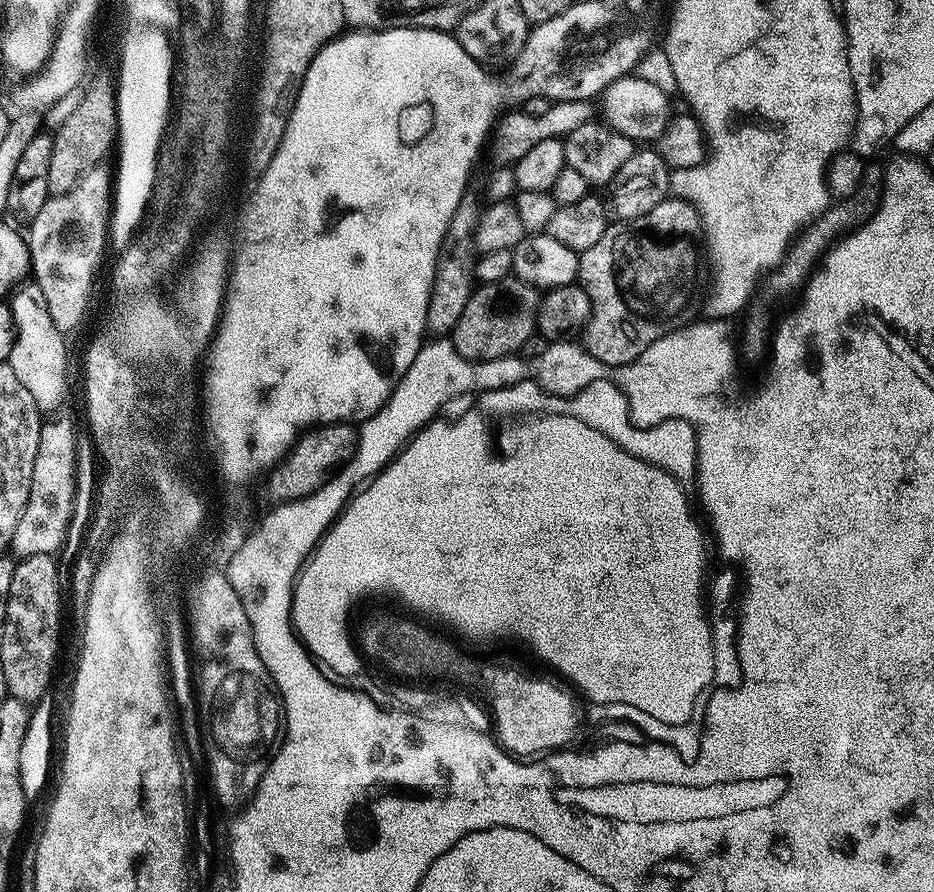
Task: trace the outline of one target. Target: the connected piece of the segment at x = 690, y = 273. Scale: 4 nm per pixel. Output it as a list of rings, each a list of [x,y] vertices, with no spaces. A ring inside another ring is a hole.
[[[669,198],[658,202],[650,214],[637,220],[609,223],[602,238],[579,253],[578,283],[586,290],[592,307],[592,317],[588,319],[586,329],[586,347],[598,362],[609,364],[611,368],[634,362],[654,342],[669,332],[679,332],[701,315],[700,303],[706,300],[704,287],[707,284],[709,287],[710,280],[704,277],[700,246],[702,250],[702,223],[698,210],[686,200]]]

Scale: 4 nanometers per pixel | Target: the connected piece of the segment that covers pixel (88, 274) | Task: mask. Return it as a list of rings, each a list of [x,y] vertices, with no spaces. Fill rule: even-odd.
[[[92,167],[75,186],[61,196],[49,195],[38,216],[30,220],[26,243],[34,283],[46,298],[48,313],[56,331],[69,334],[80,324],[88,308],[88,291],[96,267],[109,243],[109,217],[113,211],[114,176],[110,171]]]

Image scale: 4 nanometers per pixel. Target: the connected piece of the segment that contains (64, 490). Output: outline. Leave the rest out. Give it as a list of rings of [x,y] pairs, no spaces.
[[[64,410],[43,421],[40,426],[40,437],[38,438],[38,454],[34,454],[34,474],[30,478],[30,494],[26,506],[22,510],[22,518],[18,518],[18,526],[14,530],[14,538],[10,545],[11,551],[17,557],[23,558],[34,554],[46,554],[51,556],[59,553],[65,547],[69,539],[68,530],[73,527],[72,517],[76,498],[76,472],[78,458],[76,458],[76,428],[72,420]]]

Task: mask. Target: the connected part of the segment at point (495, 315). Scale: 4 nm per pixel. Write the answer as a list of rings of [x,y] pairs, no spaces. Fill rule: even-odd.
[[[515,278],[493,284],[480,284],[473,291],[462,318],[452,328],[451,347],[467,360],[490,360],[519,353],[531,336],[537,335],[541,293],[526,282]]]

